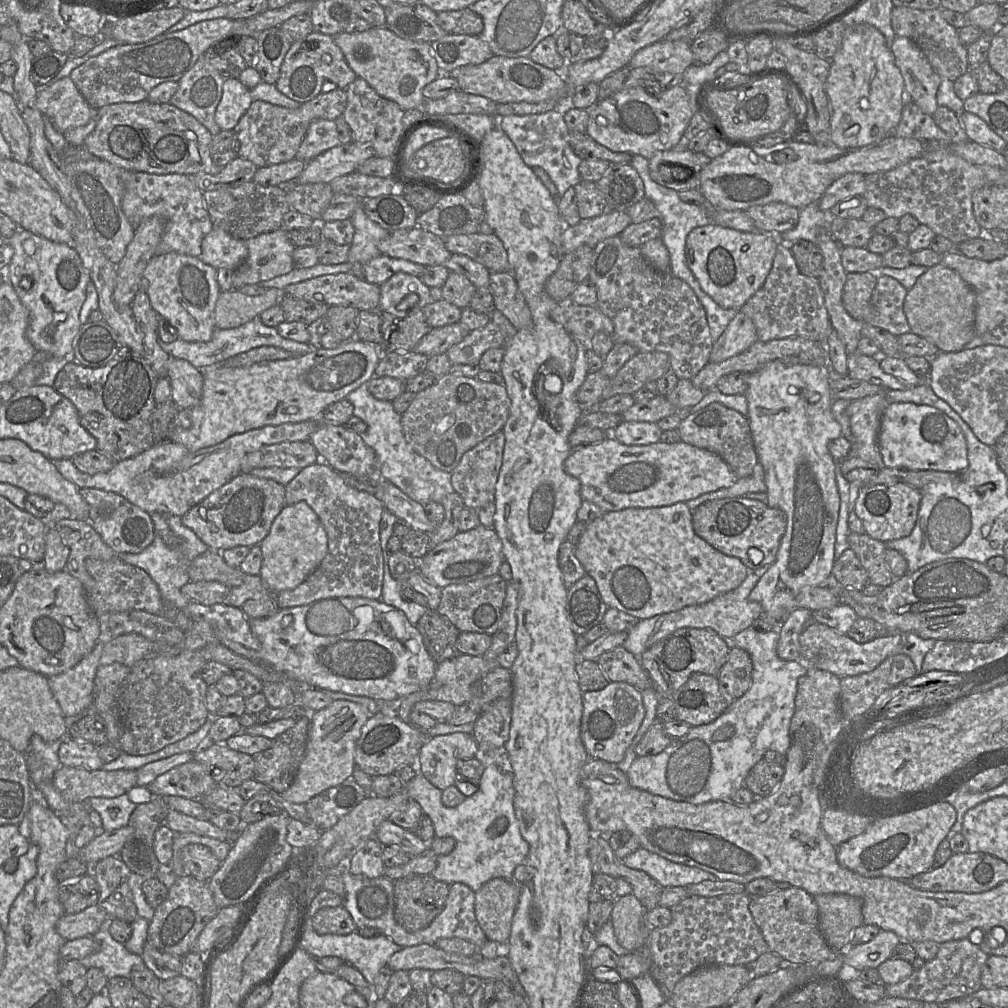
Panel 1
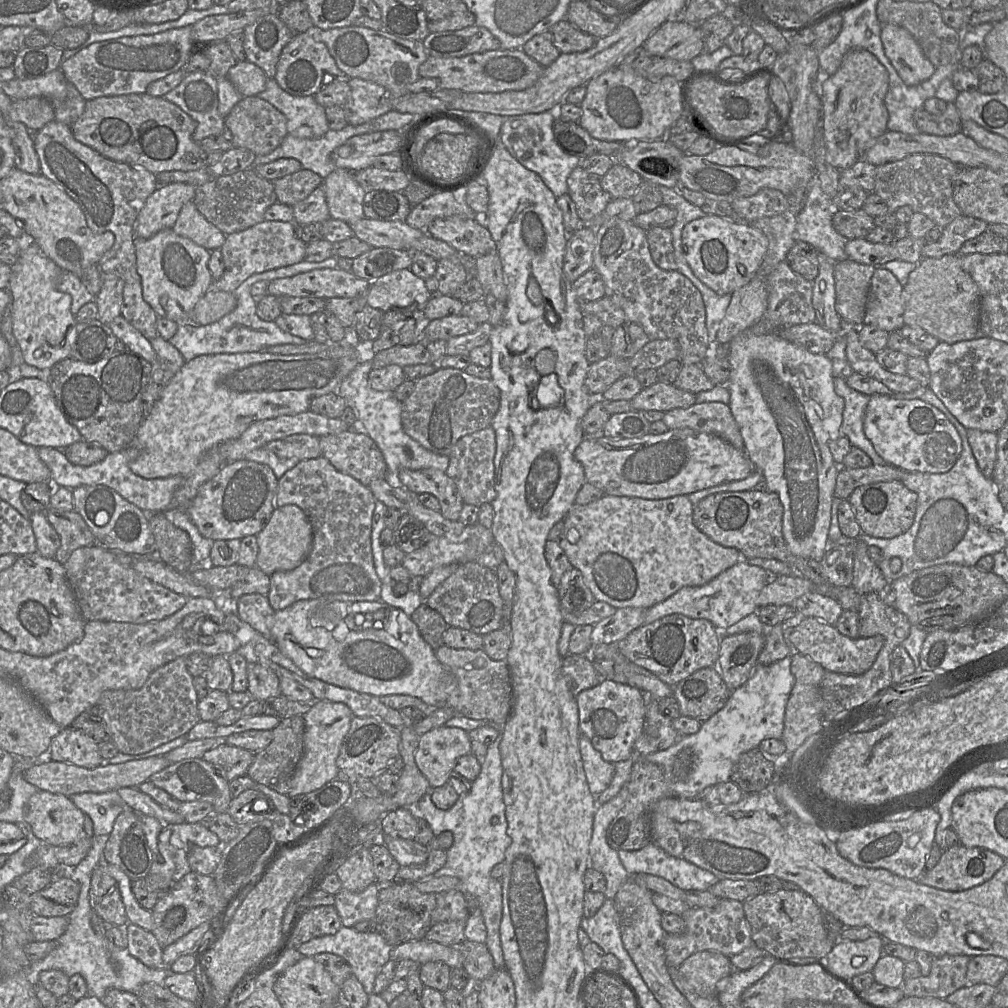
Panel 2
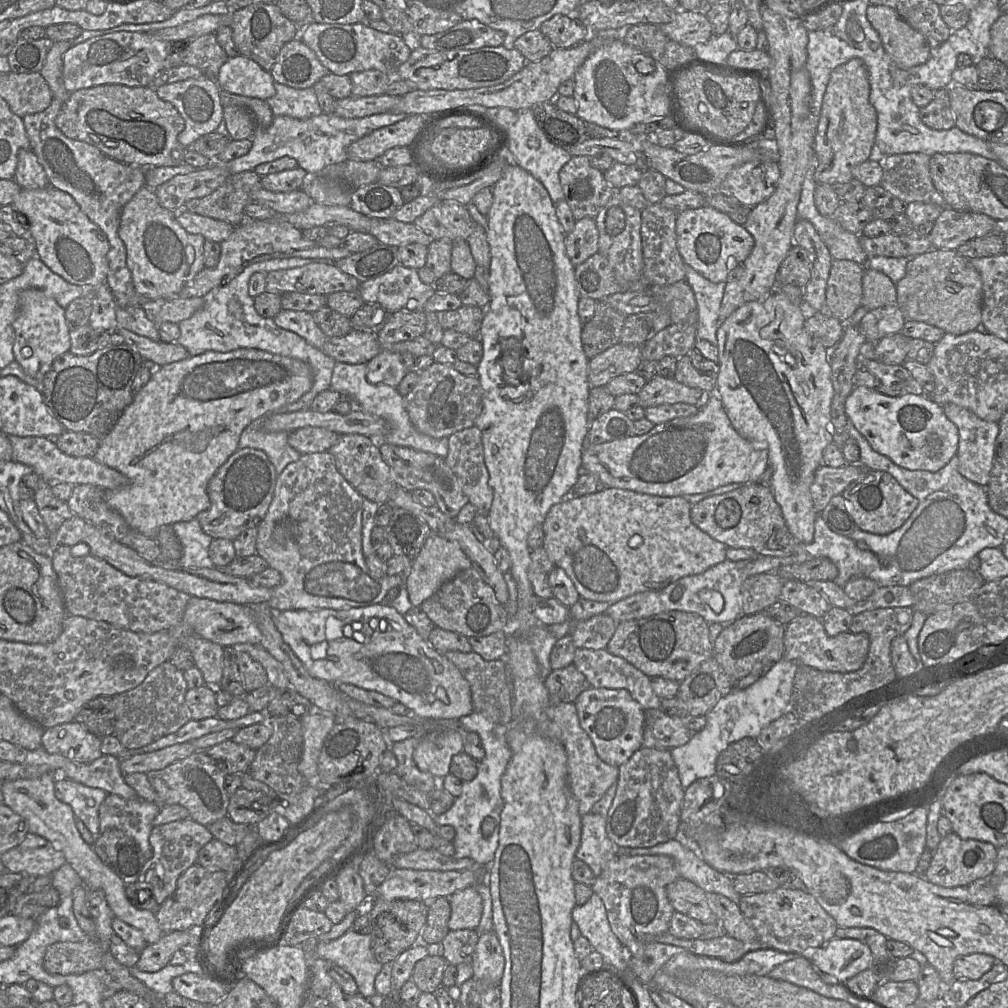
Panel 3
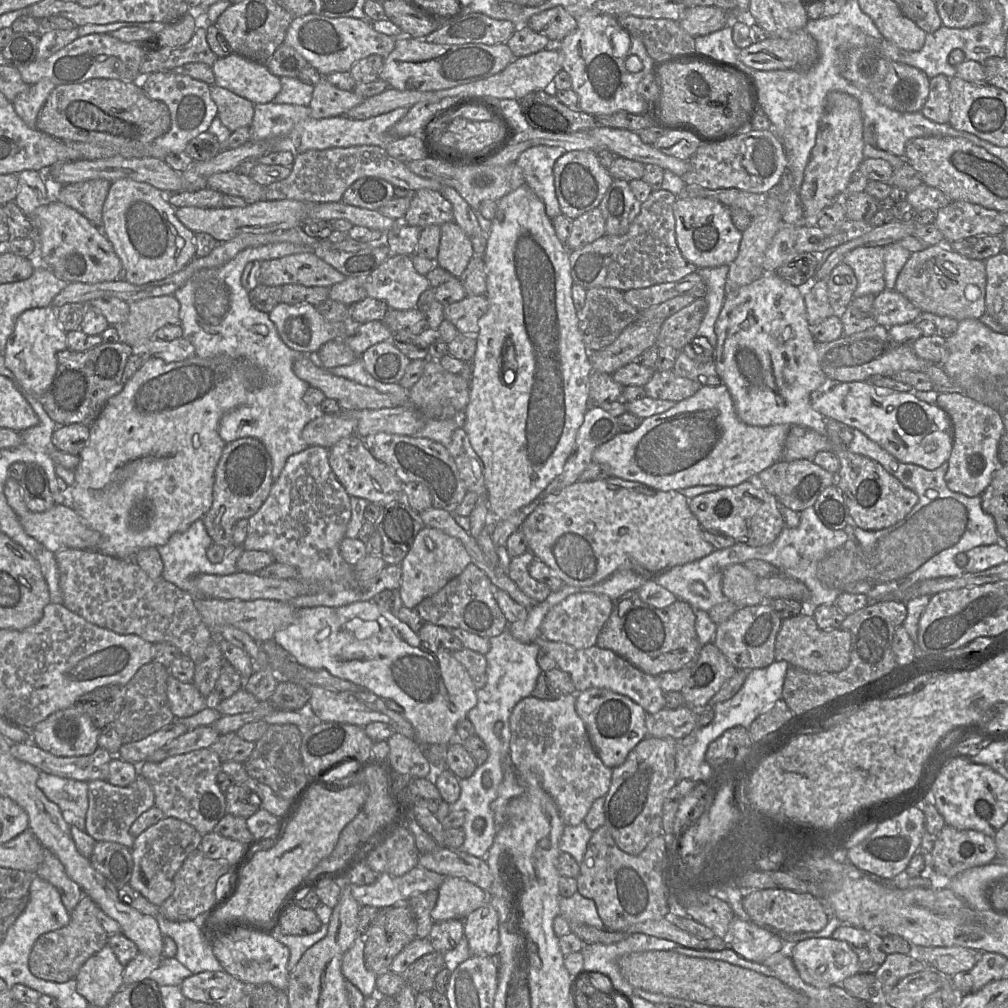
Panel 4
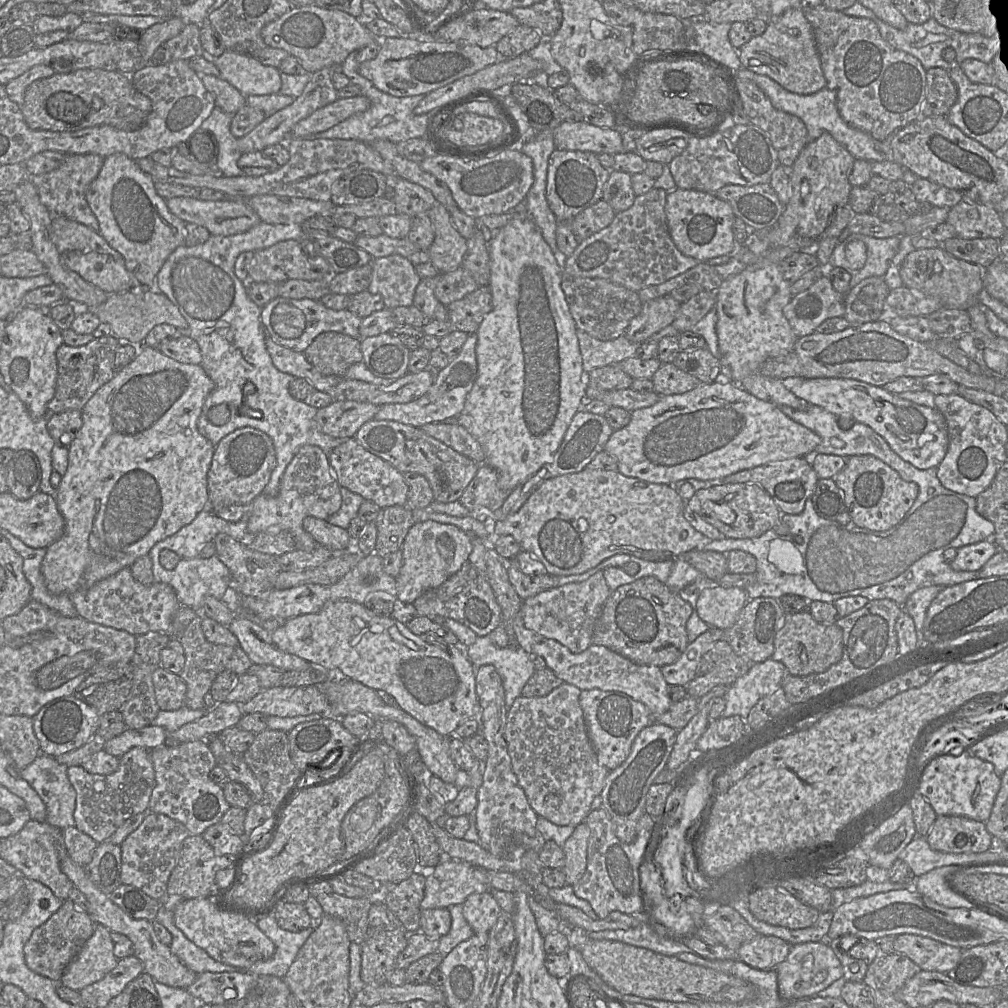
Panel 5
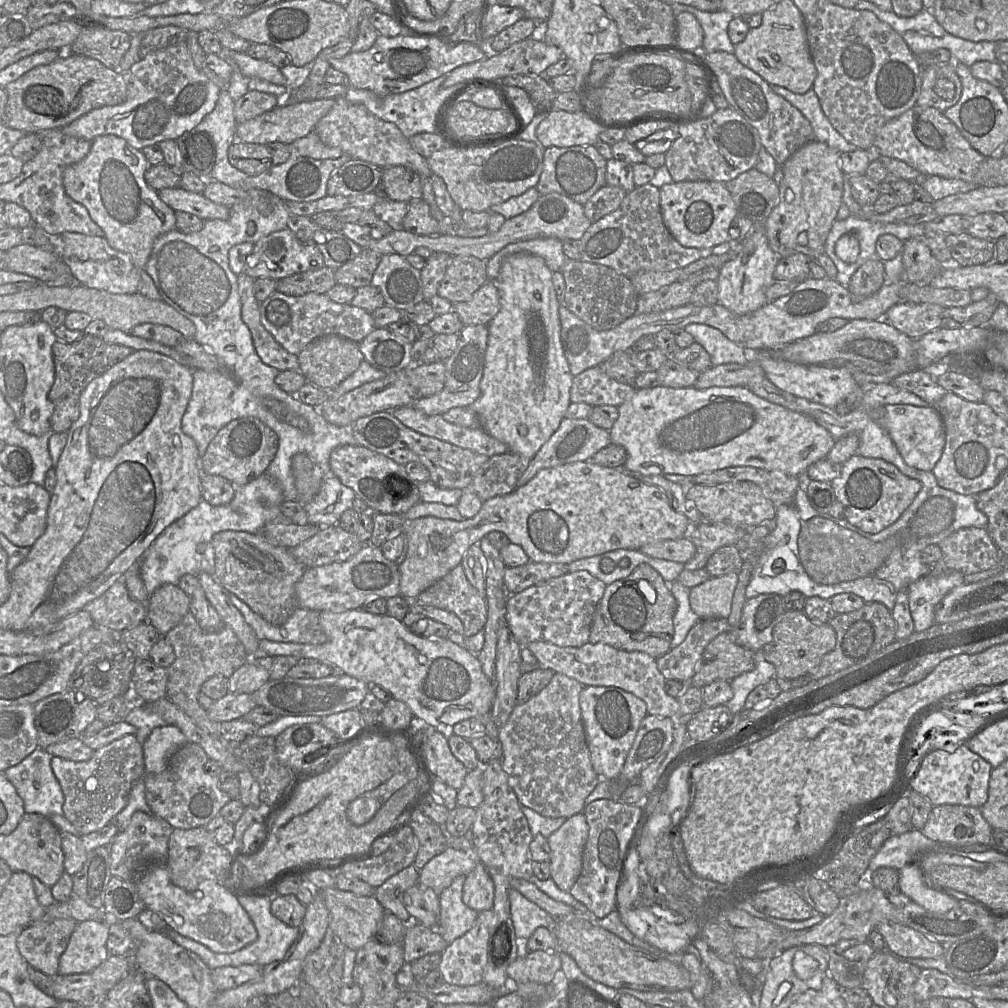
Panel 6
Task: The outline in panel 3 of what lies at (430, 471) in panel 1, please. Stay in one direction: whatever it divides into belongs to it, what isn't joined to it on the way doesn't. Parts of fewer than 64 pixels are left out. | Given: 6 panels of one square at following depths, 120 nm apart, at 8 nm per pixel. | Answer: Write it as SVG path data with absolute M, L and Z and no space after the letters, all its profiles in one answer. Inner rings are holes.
M336 362L331 378L331 389L339 392L343 398L349 399L355 408L384 419L388 424L388 433L383 439L384 442L432 453L445 459L448 454L448 438L437 439L419 432L409 419L405 397L394 387L370 383L367 381L366 372L366 363Z

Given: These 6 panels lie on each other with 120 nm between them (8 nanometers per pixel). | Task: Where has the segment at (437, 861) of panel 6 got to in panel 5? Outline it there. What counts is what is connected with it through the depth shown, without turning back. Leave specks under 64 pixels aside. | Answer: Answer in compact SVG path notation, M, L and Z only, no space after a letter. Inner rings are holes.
M445 857L427 872L420 908L448 908L463 904L469 895L490 892L491 888L487 870L460 859Z

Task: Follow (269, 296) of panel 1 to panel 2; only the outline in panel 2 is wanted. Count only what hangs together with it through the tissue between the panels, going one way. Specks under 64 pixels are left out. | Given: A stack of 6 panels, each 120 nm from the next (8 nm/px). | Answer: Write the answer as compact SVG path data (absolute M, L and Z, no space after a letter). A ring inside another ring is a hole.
M209 289L196 303L192 321L201 326L214 323L232 312L236 305L237 299L233 293Z

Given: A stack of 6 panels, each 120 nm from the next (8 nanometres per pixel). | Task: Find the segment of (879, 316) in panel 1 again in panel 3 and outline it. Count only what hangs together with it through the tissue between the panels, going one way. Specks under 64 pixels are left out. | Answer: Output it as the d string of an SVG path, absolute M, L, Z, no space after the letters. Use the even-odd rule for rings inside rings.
M866 268L861 305L869 310L897 305L896 285L882 272Z

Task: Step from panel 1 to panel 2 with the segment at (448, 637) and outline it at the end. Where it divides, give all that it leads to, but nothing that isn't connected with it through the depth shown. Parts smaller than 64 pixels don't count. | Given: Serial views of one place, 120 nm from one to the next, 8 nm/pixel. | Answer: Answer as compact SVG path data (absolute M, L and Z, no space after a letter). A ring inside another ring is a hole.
M423 603L410 618L418 627L422 638L433 650L436 651L444 645L443 633L449 626L437 611Z

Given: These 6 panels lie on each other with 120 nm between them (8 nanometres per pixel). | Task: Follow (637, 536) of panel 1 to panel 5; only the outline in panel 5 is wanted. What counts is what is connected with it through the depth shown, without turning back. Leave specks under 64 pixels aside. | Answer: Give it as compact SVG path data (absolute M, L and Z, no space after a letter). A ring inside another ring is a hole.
M584 468L580 472L545 480L522 507L505 519L492 522L492 537L511 535L525 550L540 560L549 574L581 574L616 554L629 554L648 561L681 558L689 551L702 548L708 538L685 518L686 501L673 486L624 476L617 470Z

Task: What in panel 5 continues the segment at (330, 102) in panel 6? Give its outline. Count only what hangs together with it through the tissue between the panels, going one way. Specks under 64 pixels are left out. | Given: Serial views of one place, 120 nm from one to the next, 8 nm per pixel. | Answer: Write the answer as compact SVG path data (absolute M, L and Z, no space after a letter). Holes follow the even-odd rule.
M363 95L338 98L300 120L292 128L290 137L308 138L311 135L330 129L352 115L366 111L369 106L369 99Z

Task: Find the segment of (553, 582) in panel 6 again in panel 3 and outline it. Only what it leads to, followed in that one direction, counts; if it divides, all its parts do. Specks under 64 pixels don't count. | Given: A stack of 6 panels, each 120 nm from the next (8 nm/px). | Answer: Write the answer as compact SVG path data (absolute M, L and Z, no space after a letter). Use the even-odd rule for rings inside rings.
M602 613L575 622L570 636L576 648L605 649L615 632L616 626L617 623L609 615Z

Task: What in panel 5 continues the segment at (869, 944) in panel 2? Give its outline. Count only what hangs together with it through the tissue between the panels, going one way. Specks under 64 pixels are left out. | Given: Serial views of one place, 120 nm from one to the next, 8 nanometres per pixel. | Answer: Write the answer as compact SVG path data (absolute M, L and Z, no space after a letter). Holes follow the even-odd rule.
M827 941L805 942L793 945L786 959L779 963L777 972L778 992L786 1000L811 998L843 977L843 968Z

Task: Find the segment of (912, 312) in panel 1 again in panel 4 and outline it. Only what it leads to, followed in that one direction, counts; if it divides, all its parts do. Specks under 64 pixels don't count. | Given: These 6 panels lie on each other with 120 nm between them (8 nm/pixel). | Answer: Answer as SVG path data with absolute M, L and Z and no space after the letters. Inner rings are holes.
M944 245L928 246L911 253L900 271L895 290L921 312L951 317L957 321L979 319L985 313L986 269L984 261L969 259Z

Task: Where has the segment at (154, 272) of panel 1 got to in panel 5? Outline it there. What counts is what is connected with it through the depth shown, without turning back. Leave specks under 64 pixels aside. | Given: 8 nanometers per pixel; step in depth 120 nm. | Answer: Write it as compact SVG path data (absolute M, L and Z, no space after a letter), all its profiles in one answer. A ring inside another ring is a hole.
M115 153L103 158L99 174L89 185L85 196L97 219L100 235L123 257L135 283L141 288L155 289L156 276L164 262L177 247L185 244L185 223L169 211L166 200L157 194L152 178L139 168L136 161Z

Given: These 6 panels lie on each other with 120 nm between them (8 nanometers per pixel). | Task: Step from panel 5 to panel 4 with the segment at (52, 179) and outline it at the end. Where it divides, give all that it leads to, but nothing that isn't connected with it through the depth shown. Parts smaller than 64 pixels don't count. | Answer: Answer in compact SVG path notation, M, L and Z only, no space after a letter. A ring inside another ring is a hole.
M98 179L53 186L53 200L73 208L94 226L101 227L102 207L110 183Z

